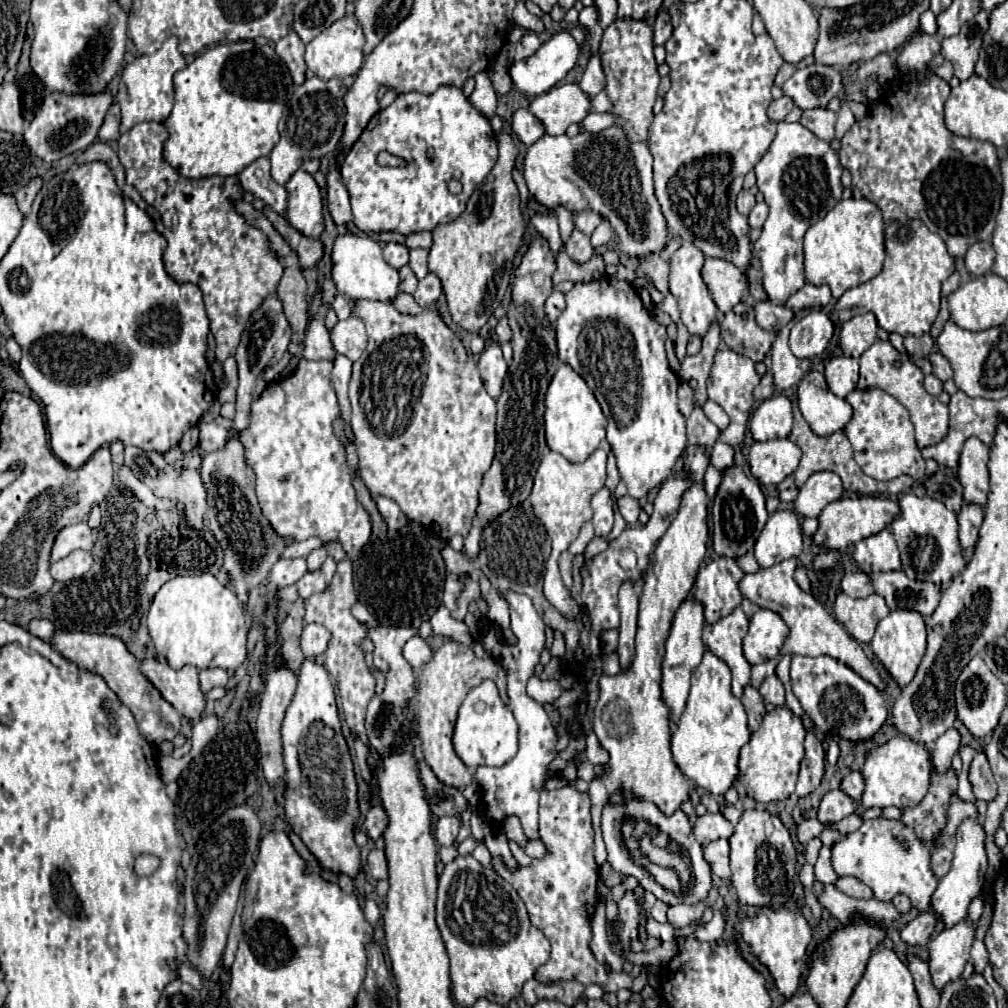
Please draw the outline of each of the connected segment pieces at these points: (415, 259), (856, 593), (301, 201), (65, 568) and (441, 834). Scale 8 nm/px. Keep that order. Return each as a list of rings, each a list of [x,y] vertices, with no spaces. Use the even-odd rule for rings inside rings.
[[[417,248],[417,250],[411,250],[409,252],[411,254],[411,258],[409,258],[409,266],[411,266],[411,270],[415,272],[415,276],[421,280],[421,278],[425,278],[427,274],[429,274],[429,268],[427,268],[427,250],[423,250],[423,248]]]
[[[847,572],[841,580],[841,588],[851,598],[867,598],[875,592],[871,578],[865,572]]]
[[[297,170],[287,186],[287,220],[295,226],[301,234],[319,238],[323,232],[323,202],[321,192],[315,178],[305,172]]]
[[[73,550],[67,558],[51,564],[51,576],[59,582],[67,582],[71,578],[83,576],[93,564],[93,556],[87,550]]]
[[[445,816],[439,818],[435,826],[435,838],[441,846],[453,846],[459,832],[459,818],[457,816]]]

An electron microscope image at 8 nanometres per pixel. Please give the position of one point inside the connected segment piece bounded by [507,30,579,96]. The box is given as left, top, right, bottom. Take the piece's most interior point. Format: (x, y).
(538, 73)

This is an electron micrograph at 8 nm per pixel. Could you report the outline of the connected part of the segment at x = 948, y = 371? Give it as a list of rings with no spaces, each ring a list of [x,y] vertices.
[[[935,352],[935,354],[929,356],[929,360],[931,360],[931,364],[933,364],[933,374],[935,374],[939,380],[945,382],[945,380],[953,378],[953,368],[951,368],[949,360],[947,360],[943,354]]]

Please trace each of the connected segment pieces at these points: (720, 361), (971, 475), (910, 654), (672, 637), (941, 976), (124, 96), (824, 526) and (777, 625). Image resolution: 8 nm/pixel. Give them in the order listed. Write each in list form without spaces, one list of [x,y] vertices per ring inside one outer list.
[[[719,350],[715,354],[715,362],[711,368],[711,376],[707,380],[707,392],[709,400],[717,402],[731,418],[731,424],[727,430],[719,434],[719,440],[727,440],[731,446],[739,446],[745,438],[745,424],[749,420],[751,408],[753,408],[753,388],[759,384],[761,376],[755,372],[755,362],[735,354],[733,350]]]
[[[967,440],[959,458],[959,480],[965,488],[963,496],[967,504],[985,508],[989,492],[989,448],[981,440]]]
[[[911,610],[889,612],[889,616],[885,616],[877,624],[875,636],[871,640],[873,654],[877,656],[877,660],[885,666],[889,676],[901,688],[913,680],[917,666],[921,664],[921,658],[925,654],[925,646],[927,646],[927,642],[925,642],[925,620],[923,620],[923,616],[919,616],[919,612],[911,612]]]
[[[687,596],[681,606],[675,610],[675,618],[669,630],[669,638],[665,644],[665,656],[663,656],[663,700],[671,710],[671,720],[679,722],[679,716],[685,708],[687,696],[689,696],[689,678],[691,678],[691,670],[699,664],[703,652],[705,652],[705,644],[701,640],[701,630],[705,624],[705,616],[703,616],[703,606],[693,598]]]
[[[963,920],[963,924],[943,930],[935,940],[927,944],[929,972],[939,992],[943,992],[947,982],[953,982],[961,976],[969,960],[969,950],[973,940],[975,940],[975,930],[969,924],[969,920]]]
[[[169,36],[163,46],[151,54],[151,56],[141,56],[135,58],[131,64],[127,64],[121,72],[121,82],[119,90],[115,94],[115,102],[121,106],[121,126],[119,132],[131,130],[135,124],[153,120],[153,122],[163,122],[173,108],[173,74],[177,70],[185,68],[185,58],[177,50],[177,38]]]
[[[857,496],[857,498],[839,498],[831,504],[827,504],[819,514],[819,528],[813,536],[813,544],[827,548],[827,550],[839,550],[845,552],[847,546],[857,544],[863,538],[869,538],[873,534],[879,534],[885,526],[891,524],[891,520],[899,514],[899,504],[881,498],[881,496]]]
[[[759,608],[749,620],[749,632],[743,640],[743,652],[749,664],[761,664],[775,658],[789,634],[783,618],[773,612]]]

